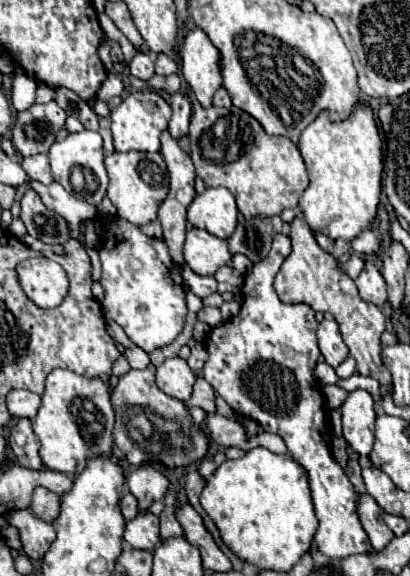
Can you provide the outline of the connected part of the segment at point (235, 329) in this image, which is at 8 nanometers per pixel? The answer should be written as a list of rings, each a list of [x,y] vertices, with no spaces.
[[[281,233],[275,235],[269,257],[253,265],[245,275],[241,311],[223,327],[209,333],[205,341],[207,361],[195,373],[203,377],[237,415],[249,417],[265,431],[279,435],[287,443],[291,457],[307,469],[319,519],[315,533],[319,551],[329,559],[371,553],[369,537],[357,513],[357,493],[329,449],[329,417],[323,407],[323,391],[313,377],[321,355],[315,337],[315,311],[305,305],[285,305],[273,291],[273,277],[289,255],[289,247],[289,237]]]

